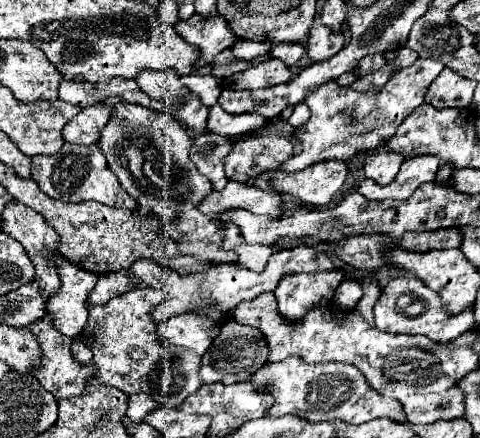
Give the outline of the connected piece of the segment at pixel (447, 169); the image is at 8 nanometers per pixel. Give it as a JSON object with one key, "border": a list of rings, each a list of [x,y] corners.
{"border":[[[441,163],[439,165],[439,173],[437,173],[437,177],[435,177],[435,183],[439,183],[439,185],[451,185],[451,175],[453,175],[453,171],[455,171],[455,167],[451,165],[451,163]]]}

